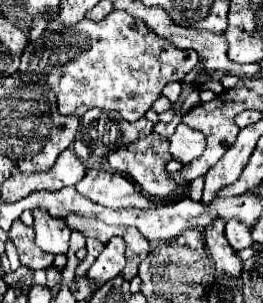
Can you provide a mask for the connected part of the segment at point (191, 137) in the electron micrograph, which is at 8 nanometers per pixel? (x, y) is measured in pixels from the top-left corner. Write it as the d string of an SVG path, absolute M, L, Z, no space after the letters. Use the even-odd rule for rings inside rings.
M180 123L174 131L174 135L170 137L170 153L174 159L186 163L192 163L194 159L198 159L206 149L206 137L200 131L190 129L188 125Z

